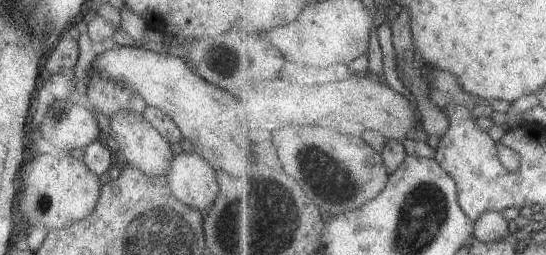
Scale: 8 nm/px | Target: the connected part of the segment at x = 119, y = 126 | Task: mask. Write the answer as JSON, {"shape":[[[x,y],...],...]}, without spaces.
{"shape":[[[117,111],[109,118],[109,135],[117,142],[118,149],[127,163],[137,167],[141,173],[148,176],[166,176],[171,169],[171,159],[175,157],[169,147],[169,142],[159,135],[159,132],[142,116],[134,111]]]}

